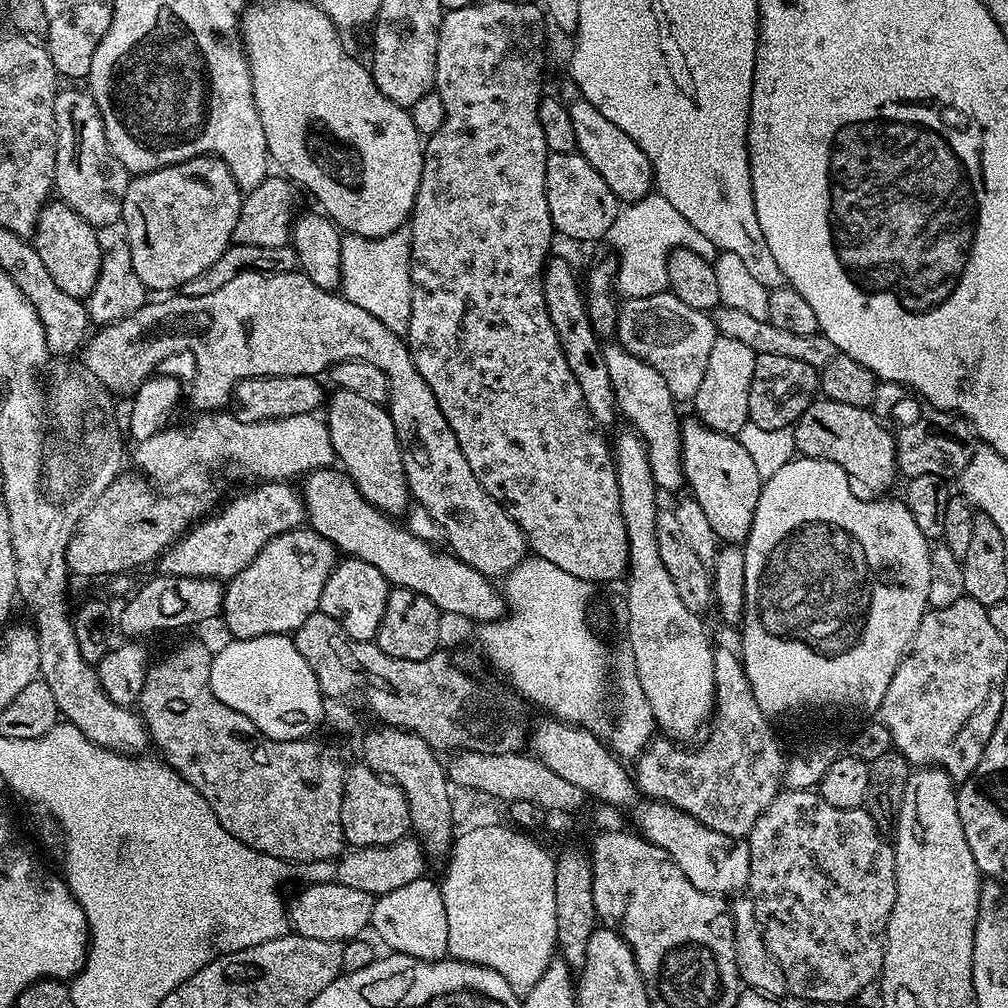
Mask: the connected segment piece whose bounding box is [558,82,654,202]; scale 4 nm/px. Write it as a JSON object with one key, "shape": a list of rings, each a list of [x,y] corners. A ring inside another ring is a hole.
{"shape":[[[565,82],[558,91],[558,98],[570,114],[576,151],[582,158],[586,158],[586,162],[590,162],[590,166],[594,166],[594,170],[598,170],[598,174],[602,174],[602,182],[606,182],[606,186],[614,190],[617,200],[631,202],[649,195],[654,188],[654,177],[652,163],[646,153],[622,130],[618,130],[618,126],[614,126],[614,122],[610,122],[606,114],[602,114],[590,101],[584,99],[576,84]]]}

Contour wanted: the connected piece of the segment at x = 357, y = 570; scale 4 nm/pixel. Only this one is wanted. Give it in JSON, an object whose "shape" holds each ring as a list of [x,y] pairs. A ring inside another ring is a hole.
{"shape":[[[344,558],[332,569],[328,581],[324,583],[319,611],[334,618],[334,622],[338,622],[338,626],[342,626],[342,630],[346,630],[350,638],[372,642],[375,641],[376,631],[380,628],[389,591],[387,578],[378,570],[374,570],[370,562]]]}

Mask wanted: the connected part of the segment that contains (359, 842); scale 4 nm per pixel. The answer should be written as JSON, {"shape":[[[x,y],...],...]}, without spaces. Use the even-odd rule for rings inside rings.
{"shape":[[[363,762],[347,769],[342,790],[342,830],[345,841],[352,848],[377,848],[393,844],[409,835],[410,806],[400,787],[384,777],[374,774]]]}

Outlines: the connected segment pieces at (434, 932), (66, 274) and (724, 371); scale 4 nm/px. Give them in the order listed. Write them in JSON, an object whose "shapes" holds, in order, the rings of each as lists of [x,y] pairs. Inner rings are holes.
{"shapes":[[[[426,876],[420,877],[373,901],[371,929],[375,929],[381,940],[389,947],[387,949],[397,955],[414,957],[419,960],[438,960],[447,951],[448,920],[442,890],[436,882],[434,884],[428,879],[429,877]]],[[[63,202],[47,204],[34,233],[34,247],[38,258],[42,258],[42,266],[46,266],[55,284],[76,300],[88,297],[98,282],[102,247],[96,236],[99,236],[97,229]]],[[[717,335],[714,346],[710,349],[710,359],[706,361],[706,375],[702,377],[702,386],[698,386],[698,394],[694,401],[695,419],[701,420],[705,426],[715,432],[721,432],[727,436],[736,436],[750,421],[748,411],[750,410],[750,378],[754,374],[754,362],[757,355],[750,346],[743,342],[737,342],[735,338],[726,338]]]]}

